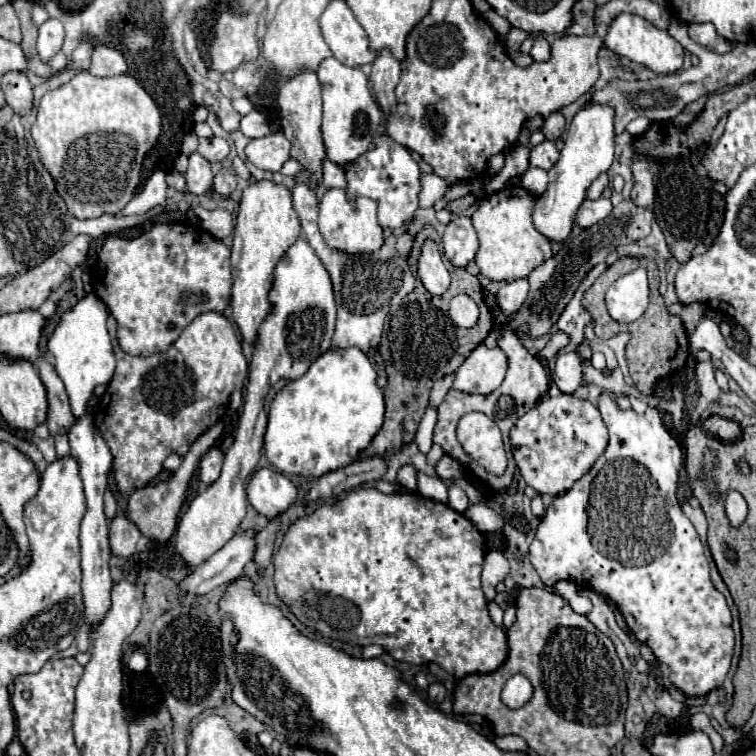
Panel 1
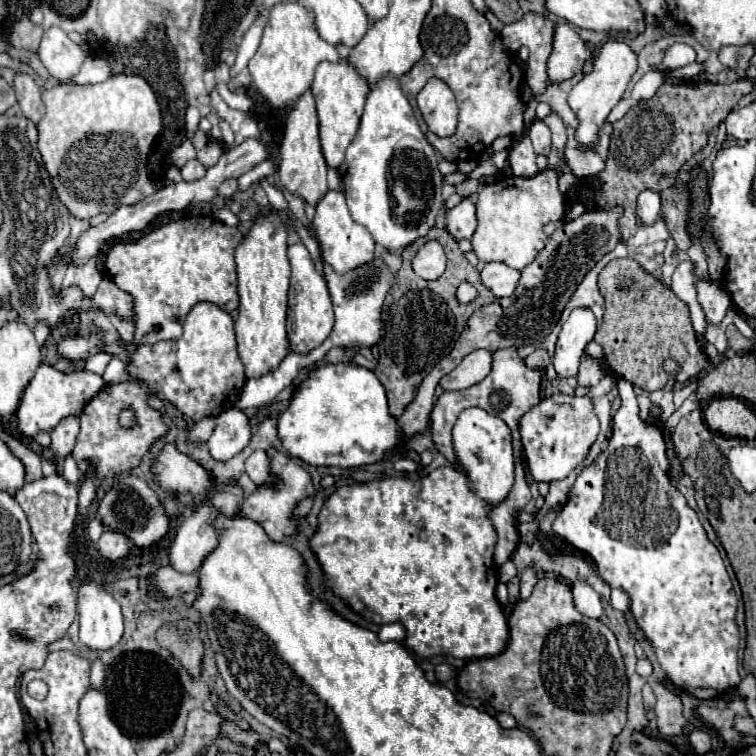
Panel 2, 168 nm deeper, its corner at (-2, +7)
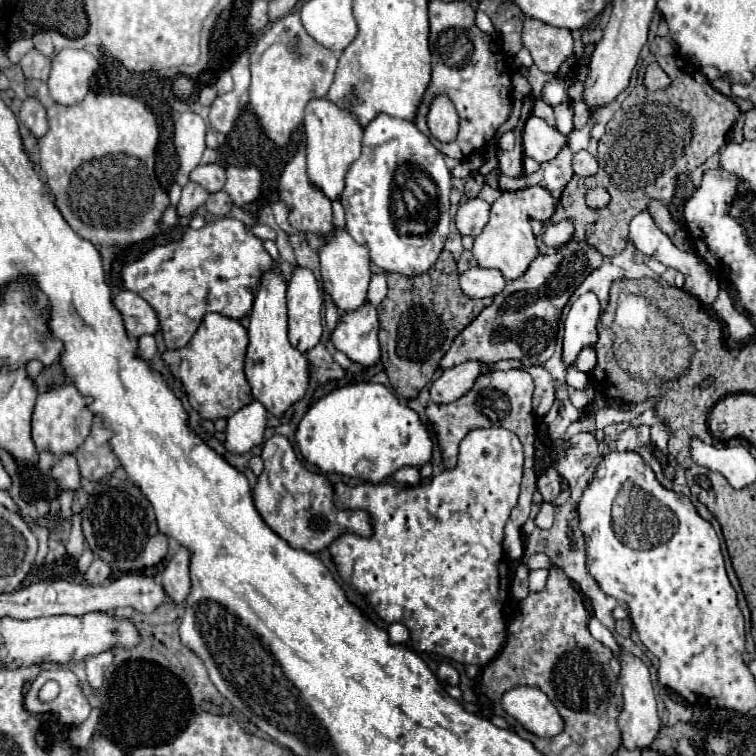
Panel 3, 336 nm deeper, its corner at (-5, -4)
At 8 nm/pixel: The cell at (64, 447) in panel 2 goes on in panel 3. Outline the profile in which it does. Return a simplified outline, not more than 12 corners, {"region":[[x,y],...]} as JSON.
{"region":[[62,455],[52,477],[60,489],[80,489],[76,457]]}

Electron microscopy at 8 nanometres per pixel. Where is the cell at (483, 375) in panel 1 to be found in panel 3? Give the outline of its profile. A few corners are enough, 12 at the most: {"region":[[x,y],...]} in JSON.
{"region":[[480,361],[444,371],[430,387],[434,403],[466,395],[482,375]]}

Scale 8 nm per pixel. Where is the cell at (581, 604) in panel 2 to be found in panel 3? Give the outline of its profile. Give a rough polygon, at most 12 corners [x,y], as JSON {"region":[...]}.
{"region":[[592,617],[594,639],[622,665],[622,745],[650,747],[660,731],[648,667],[620,653],[612,633]]}

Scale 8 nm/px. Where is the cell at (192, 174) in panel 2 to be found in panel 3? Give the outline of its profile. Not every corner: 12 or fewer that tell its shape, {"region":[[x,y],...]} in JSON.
{"region":[[188,181],[182,187],[178,213],[182,217],[206,203],[208,193],[202,185]]}

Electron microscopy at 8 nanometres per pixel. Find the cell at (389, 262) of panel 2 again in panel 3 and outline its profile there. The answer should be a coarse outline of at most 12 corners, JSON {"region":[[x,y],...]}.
{"region":[[374,275],[368,301],[378,305],[386,297],[386,275]]}

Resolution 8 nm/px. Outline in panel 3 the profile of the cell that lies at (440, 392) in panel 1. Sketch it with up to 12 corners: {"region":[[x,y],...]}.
{"region":[[568,241],[494,297],[440,369],[542,365],[604,255]]}

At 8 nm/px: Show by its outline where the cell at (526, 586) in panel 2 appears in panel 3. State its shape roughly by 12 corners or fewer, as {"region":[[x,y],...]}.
{"region":[[548,569],[530,571],[530,591],[546,587]]}

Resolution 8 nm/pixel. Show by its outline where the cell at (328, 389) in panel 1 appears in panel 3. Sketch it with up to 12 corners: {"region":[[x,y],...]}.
{"region":[[352,383],[298,423],[322,473],[380,483],[432,457],[418,415],[388,387]]}

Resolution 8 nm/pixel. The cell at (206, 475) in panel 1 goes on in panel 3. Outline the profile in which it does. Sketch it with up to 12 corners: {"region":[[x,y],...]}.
{"region":[[242,407],[226,425],[224,447],[248,453],[264,439],[266,409]]}

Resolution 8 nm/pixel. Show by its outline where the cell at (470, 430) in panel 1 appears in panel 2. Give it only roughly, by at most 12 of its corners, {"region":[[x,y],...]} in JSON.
{"region":[[467,408],[455,466],[343,484],[311,538],[419,656],[509,638],[493,496],[509,426]]}

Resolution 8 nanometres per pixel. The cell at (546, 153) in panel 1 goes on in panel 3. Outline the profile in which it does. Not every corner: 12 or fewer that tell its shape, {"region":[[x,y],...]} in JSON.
{"region":[[532,115],[522,141],[526,157],[552,161],[566,135]]}

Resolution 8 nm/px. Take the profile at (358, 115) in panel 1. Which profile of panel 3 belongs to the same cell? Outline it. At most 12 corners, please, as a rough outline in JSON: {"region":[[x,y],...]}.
{"region":[[326,97],[306,107],[308,177],[340,199],[364,127]]}

